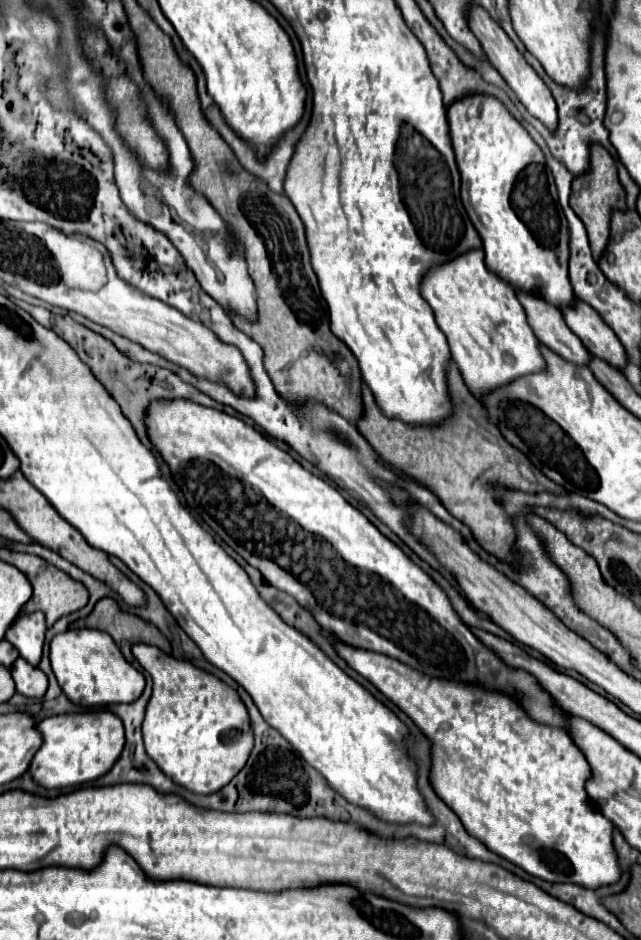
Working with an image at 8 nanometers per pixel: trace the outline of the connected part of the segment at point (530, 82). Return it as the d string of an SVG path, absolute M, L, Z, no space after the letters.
M472 8L468 24L472 28L472 32L478 36L490 64L502 74L502 78L508 82L508 86L512 88L512 92L518 96L518 100L524 104L524 108L538 118L550 132L556 132L558 128L558 112L556 112L556 102L548 90L548 86L540 80L540 76L532 70L532 66L524 60L524 56L520 52L516 52L516 46L512 44L512 40L506 36L504 30L500 30L500 26L482 10L482 8Z

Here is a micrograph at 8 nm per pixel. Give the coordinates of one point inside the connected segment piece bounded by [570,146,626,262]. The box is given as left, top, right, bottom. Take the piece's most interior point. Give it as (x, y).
(596, 195)

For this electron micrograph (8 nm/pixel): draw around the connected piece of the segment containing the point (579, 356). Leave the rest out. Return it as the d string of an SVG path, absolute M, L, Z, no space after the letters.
M518 292L518 300L526 310L530 328L546 348L550 348L554 354L560 354L560 358L572 364L588 366L590 352L566 326L564 316L556 310L556 306L550 306L548 302L540 300L540 296L530 296L526 292Z

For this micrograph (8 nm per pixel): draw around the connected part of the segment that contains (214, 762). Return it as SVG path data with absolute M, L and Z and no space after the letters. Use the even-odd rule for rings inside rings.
M136 644L132 646L132 654L140 662L140 666L152 676L154 682L152 698L146 706L146 716L142 722L144 748L148 756L172 782L180 784L182 788L194 794L214 794L216 790L224 788L244 768L254 744L248 710L240 700L240 696L216 676L198 670L190 662L176 660L158 650L156 646Z

